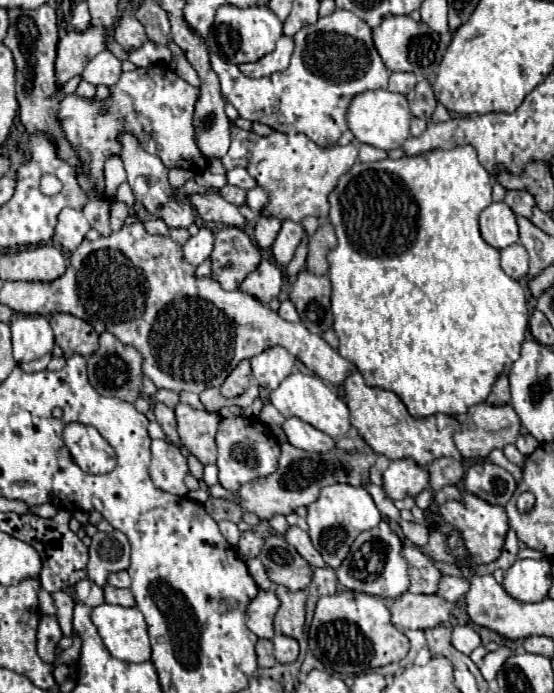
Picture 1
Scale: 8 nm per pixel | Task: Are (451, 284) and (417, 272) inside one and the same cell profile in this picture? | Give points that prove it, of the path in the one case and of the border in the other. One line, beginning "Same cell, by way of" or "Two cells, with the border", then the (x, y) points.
Same cell, by way of (435, 271)

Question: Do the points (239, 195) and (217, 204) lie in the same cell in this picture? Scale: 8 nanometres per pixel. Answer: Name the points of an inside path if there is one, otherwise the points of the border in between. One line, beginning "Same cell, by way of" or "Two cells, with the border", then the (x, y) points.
Two cells, with the border (219, 190), (220, 195), (222, 195), (224, 199), (227, 199), (230, 203), (232, 203), (232, 205), (237, 205), (239, 207)

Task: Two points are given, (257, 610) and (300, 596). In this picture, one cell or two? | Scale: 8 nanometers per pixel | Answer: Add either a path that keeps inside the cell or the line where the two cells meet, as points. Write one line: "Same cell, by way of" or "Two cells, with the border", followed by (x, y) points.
Two cells, with the border (275, 590), (278, 599), (280, 599), (280, 608), (278, 609), (278, 612), (276, 613), (273, 622), (275, 634)

